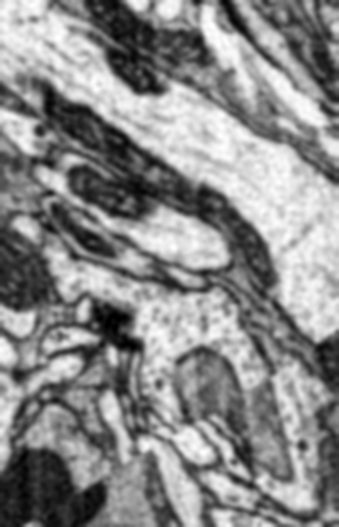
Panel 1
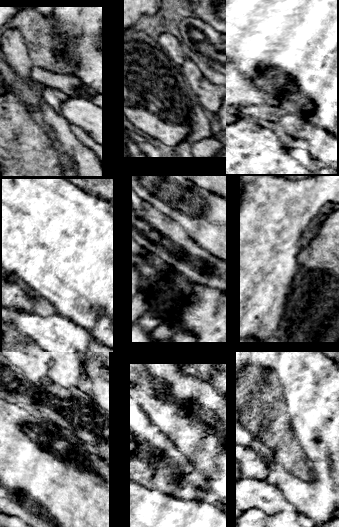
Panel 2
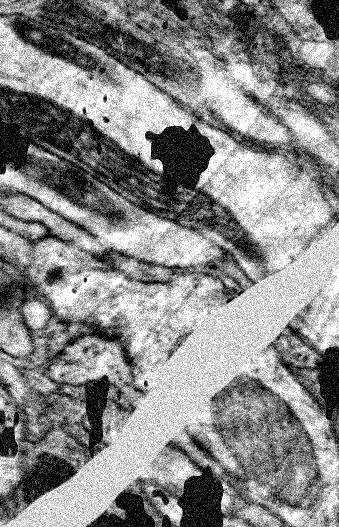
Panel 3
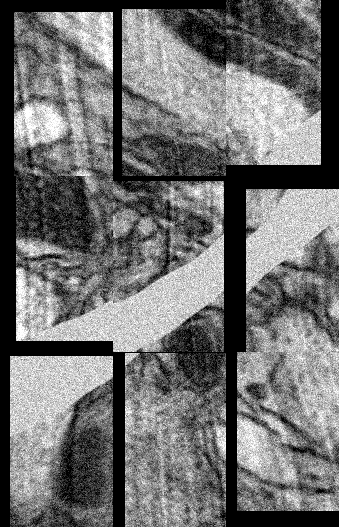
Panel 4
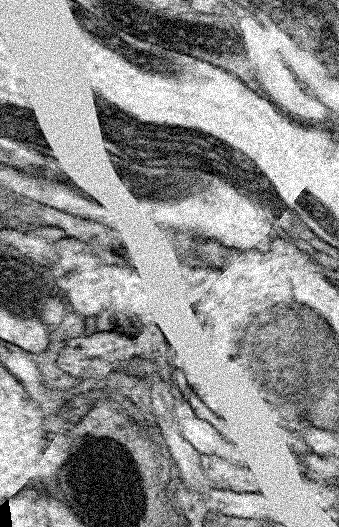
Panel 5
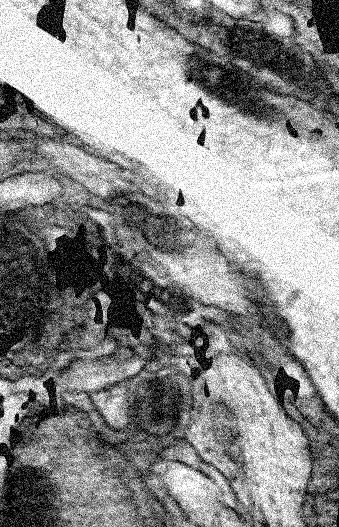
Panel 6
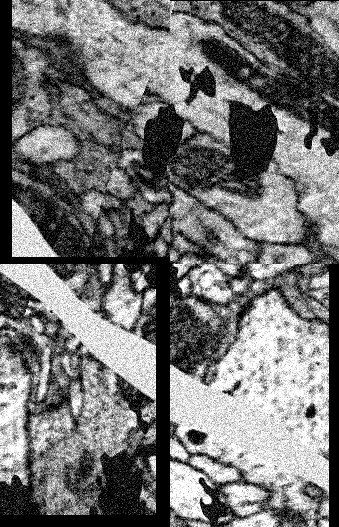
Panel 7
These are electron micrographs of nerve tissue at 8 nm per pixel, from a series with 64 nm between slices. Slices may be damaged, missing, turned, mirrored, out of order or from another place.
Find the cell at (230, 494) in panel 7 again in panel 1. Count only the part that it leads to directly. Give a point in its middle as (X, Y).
(228, 493)

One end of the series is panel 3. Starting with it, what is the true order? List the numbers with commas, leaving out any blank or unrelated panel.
3, 5, 1, 2, 6, 4, 7

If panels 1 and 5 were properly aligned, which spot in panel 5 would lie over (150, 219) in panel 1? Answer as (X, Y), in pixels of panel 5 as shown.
(221, 198)

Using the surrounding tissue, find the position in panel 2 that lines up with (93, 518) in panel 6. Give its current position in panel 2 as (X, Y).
(24, 152)

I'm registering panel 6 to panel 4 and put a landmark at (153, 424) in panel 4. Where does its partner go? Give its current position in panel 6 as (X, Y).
(95, 482)

